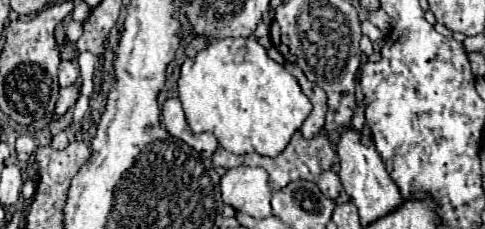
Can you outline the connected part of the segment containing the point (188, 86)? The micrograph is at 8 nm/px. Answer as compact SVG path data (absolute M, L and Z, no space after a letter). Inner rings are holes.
M254 36L214 40L194 58L186 60L178 78L178 98L194 132L212 132L220 146L234 154L256 152L270 158L276 158L288 146L292 134L312 112L312 102L300 90L298 80L270 58L266 48L260 46Z

